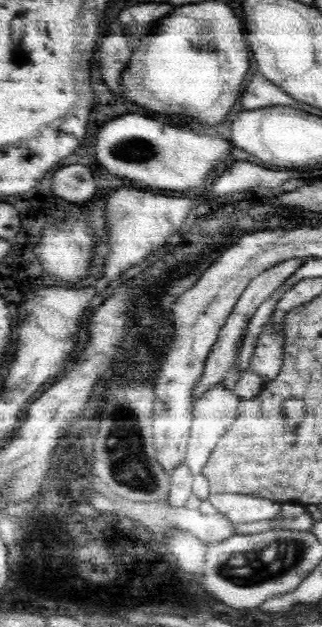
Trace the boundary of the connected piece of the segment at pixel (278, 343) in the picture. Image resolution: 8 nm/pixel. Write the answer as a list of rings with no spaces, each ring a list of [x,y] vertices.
[[[267,322],[257,341],[258,345],[253,351],[249,370],[261,376],[267,383],[277,377],[282,364],[285,347],[283,330],[278,331]]]

